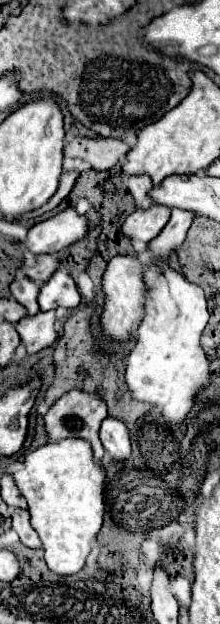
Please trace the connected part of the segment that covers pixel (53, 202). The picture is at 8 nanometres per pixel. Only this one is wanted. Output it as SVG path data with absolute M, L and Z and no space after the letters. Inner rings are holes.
M63 172L63 174L61 174L61 180L59 180L59 188L57 188L57 192L51 196L51 200L49 200L43 208L39 208L39 210L27 214L25 218L35 218L35 216L41 216L41 214L53 210L53 208L55 208L55 206L57 206L57 204L71 192L71 188L73 188L73 184L75 184L75 178L77 178L77 172L73 172L73 174Z

